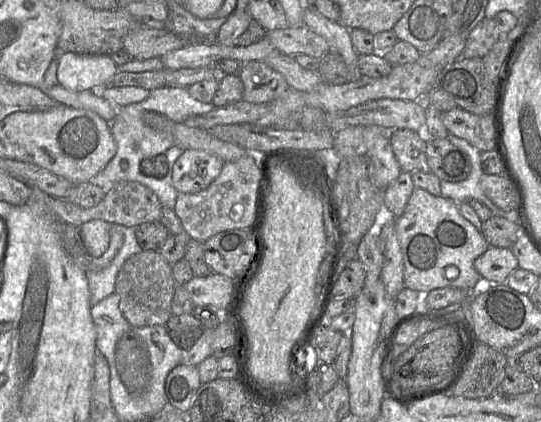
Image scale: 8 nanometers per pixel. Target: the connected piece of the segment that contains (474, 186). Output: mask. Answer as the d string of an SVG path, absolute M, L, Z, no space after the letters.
M449 134L447 139L455 146L464 150L471 161L471 171L468 177L460 182L440 181L441 196L453 200L455 203L467 202L475 199L483 202L493 213L493 216L513 219L513 212L505 212L498 208L483 192L480 179L483 175L480 155L481 151L467 140Z

